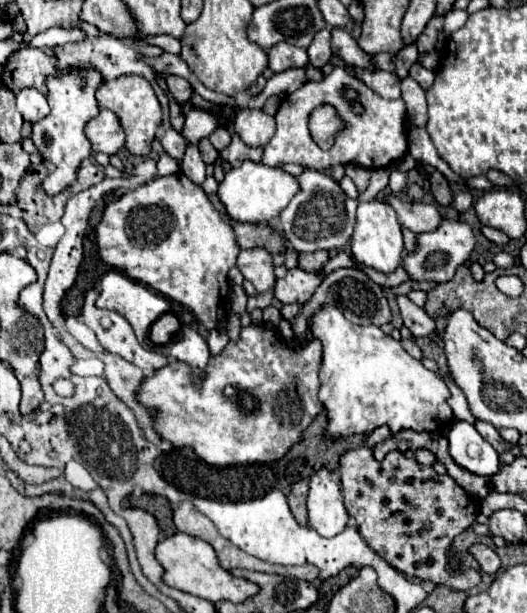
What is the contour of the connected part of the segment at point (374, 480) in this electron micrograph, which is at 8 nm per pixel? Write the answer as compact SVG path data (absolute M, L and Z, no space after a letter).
M367 445L345 451L339 461L339 473L341 473L341 491L347 513L357 521L359 533L365 539L365 543L391 567L399 569L409 577L429 579L435 585L447 585L459 591L471 589L481 581L481 575L473 569L463 569L455 573L449 567L449 549L453 539L461 531L471 527L471 523L475 521L475 513L479 511L477 501L469 497L455 483L455 479L451 479L447 473L439 475L433 467L421 465L415 459L405 457L401 451L391 451L385 455L383 461L377 461Z

